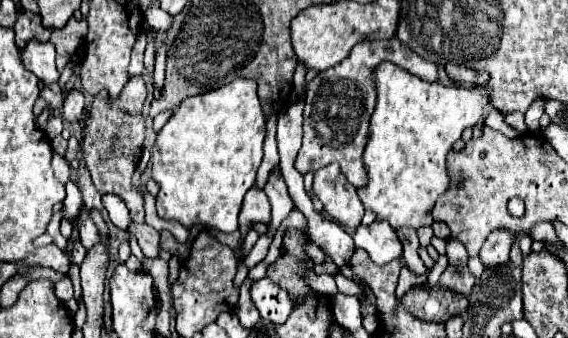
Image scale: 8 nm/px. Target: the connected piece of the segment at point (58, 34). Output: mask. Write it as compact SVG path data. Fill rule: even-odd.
M73 17L67 21L65 27L61 29L53 29L51 33L51 43L57 49L57 69L63 71L63 67L69 63L71 55L77 51L77 47L81 47L83 39L85 39L85 23L75 21Z

